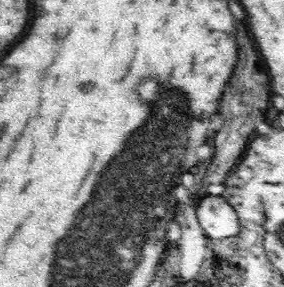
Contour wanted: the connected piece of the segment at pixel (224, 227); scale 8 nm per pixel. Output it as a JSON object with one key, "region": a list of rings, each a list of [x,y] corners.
{"region":[[[206,194],[196,205],[196,213],[201,227],[210,238],[221,241],[239,233],[238,215],[223,196]]]}

